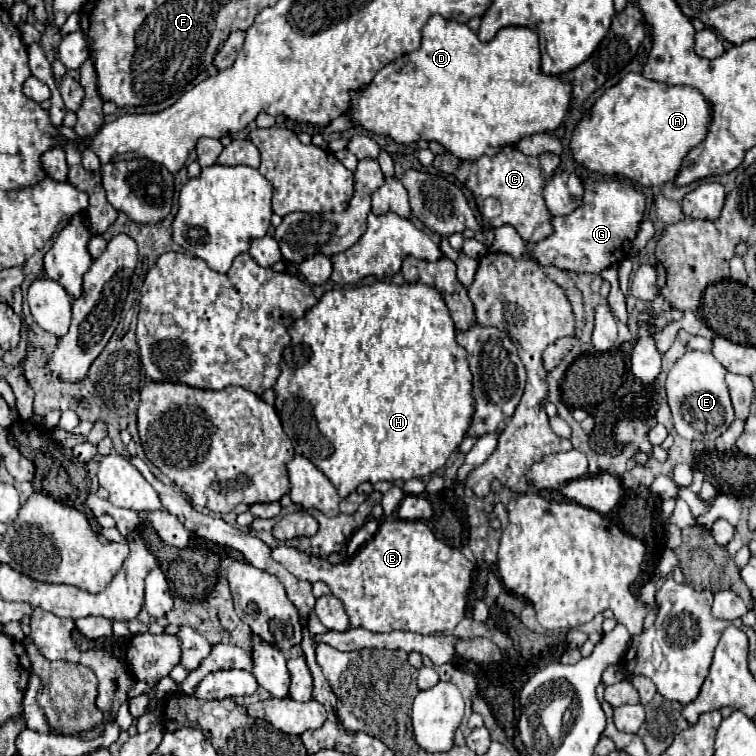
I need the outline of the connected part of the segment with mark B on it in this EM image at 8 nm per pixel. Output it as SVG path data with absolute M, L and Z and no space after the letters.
M420 520L382 522L372 542L362 546L354 558L340 564L328 564L324 558L288 546L274 548L272 558L300 580L322 580L328 584L332 594L344 602L354 628L370 632L408 630L424 636L452 632L464 618L474 568L458 548L438 540Z

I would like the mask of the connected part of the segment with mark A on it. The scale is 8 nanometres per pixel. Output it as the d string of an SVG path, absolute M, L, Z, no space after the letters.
M630 72L630 74L626 74L618 84L614 84L612 88L608 88L608 90L596 100L596 104L594 104L592 110L590 110L590 116L584 118L584 120L576 126L574 136L572 136L572 142L570 142L570 148L572 148L574 160L580 162L580 164L584 164L586 168L590 168L590 170L594 170L594 172L602 172L602 174L608 174L608 176L612 176L612 174L622 174L622 176L626 176L626 178L630 178L630 180L634 180L634 182L638 182L638 184L642 184L642 186L646 186L646 188L654 188L654 186L662 186L662 184L666 184L666 182L672 182L672 180L676 178L676 174L680 172L680 166L682 166L684 158L688 156L688 152L694 150L696 146L700 146L700 142L704 142L704 138L708 136L708 126L710 126L710 124L712 124L712 104L710 104L710 102L704 98L704 94L700 94L700 90L696 90L694 86L668 86L668 84L662 84L662 82L656 82L656 80L648 80L648 78L644 78L642 74Z

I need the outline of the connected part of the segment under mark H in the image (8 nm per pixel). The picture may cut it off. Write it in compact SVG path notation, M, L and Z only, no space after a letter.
M374 282L370 286L346 286L346 288L334 288L328 290L320 302L310 308L304 318L290 322L290 346L282 352L282 366L280 376L274 384L276 390L276 402L274 408L282 420L286 436L292 440L296 454L306 456L310 462L314 462L326 478L334 484L340 498L346 498L352 494L358 484L362 482L380 482L380 480L410 480L410 478L426 478L440 470L450 454L462 444L468 426L472 424L472 410L474 410L474 398L472 398L472 372L468 370L468 354L466 350L456 342L454 338L456 328L450 318L450 312L440 296L440 292L428 284L414 282L414 284L388 284L388 282Z

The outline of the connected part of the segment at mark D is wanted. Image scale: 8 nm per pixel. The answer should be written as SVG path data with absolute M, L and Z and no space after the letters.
M432 16L426 22L426 26L422 28L422 46L420 46L420 50L404 54L396 62L390 62L388 66L384 66L374 76L374 80L364 88L364 92L358 92L358 94L352 92L352 110L350 110L350 114L352 114L352 120L358 126L362 126L362 128L366 128L366 130L370 130L374 134L390 136L394 142L410 144L410 142L418 142L418 138L436 140L448 152L452 152L456 158L460 158L460 160L476 160L482 154L486 154L486 156L498 154L500 148L510 146L510 144L518 144L526 136L554 132L556 128L564 126L564 122L568 120L570 104L572 104L572 90L568 90L568 82L564 82L560 76L550 76L550 74L542 72L542 66L540 66L540 48L538 48L538 34L534 30L528 30L526 26L508 26L508 28L498 30L498 34L490 42L480 42L478 36L476 36L476 32L472 32L466 24L460 24L456 20L446 20L442 16Z

